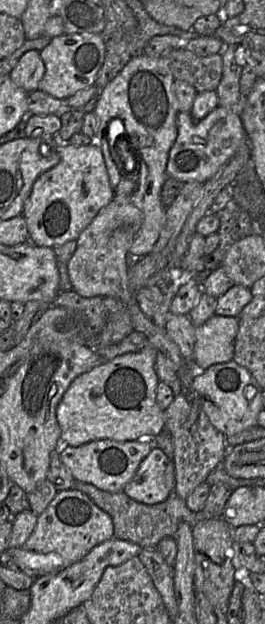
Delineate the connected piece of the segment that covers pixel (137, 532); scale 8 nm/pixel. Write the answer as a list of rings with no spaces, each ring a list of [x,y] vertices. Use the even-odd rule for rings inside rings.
[[[75,480],[72,489],[86,494],[96,506],[111,517],[115,538],[133,542],[144,549],[157,548],[162,539],[167,537],[174,538],[181,523],[187,523],[193,528],[200,516],[187,508],[186,499],[180,498],[175,490],[165,501],[147,505],[131,499],[124,492],[111,493],[103,491],[94,485],[77,480]]]

